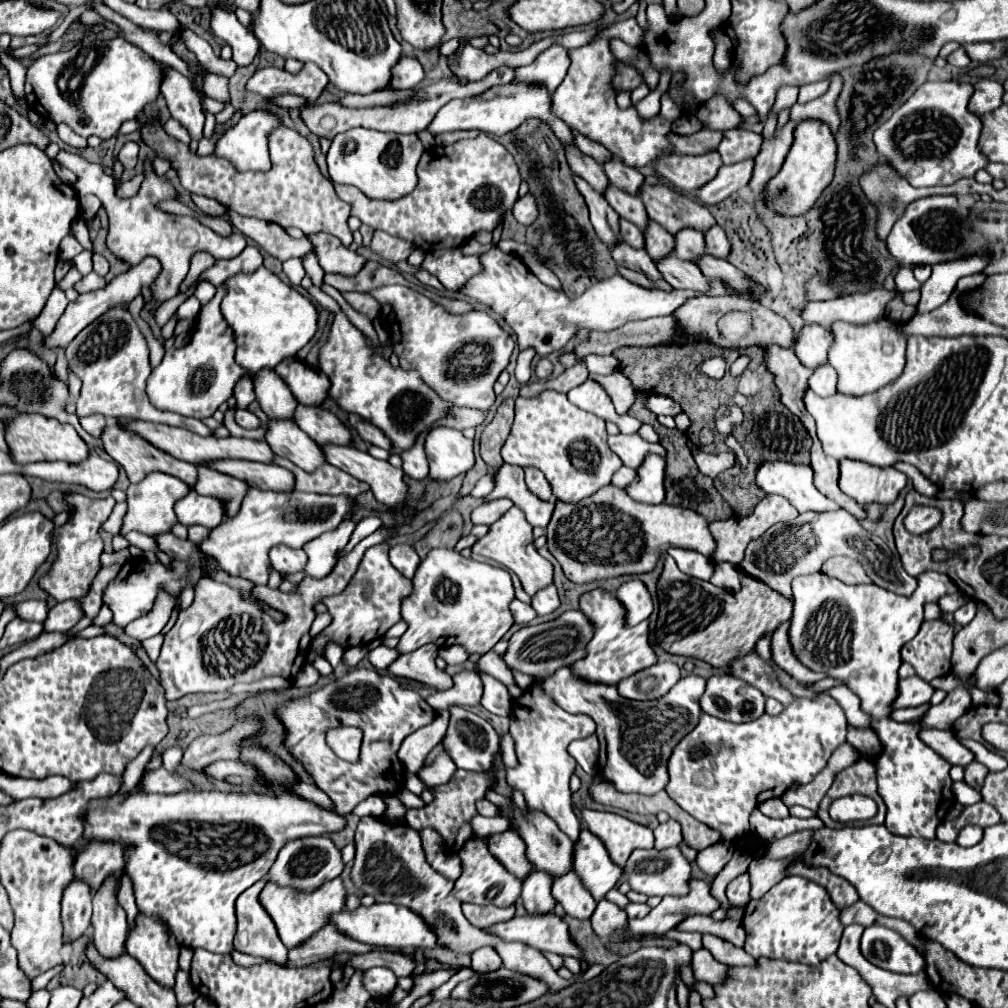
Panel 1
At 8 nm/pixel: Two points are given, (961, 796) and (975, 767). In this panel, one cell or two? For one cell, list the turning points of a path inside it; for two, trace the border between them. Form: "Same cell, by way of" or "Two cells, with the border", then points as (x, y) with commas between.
Two cells, with the border (964, 781), (966, 782), (966, 784), (968, 784), (968, 786), (974, 788), (974, 790), (981, 792)

